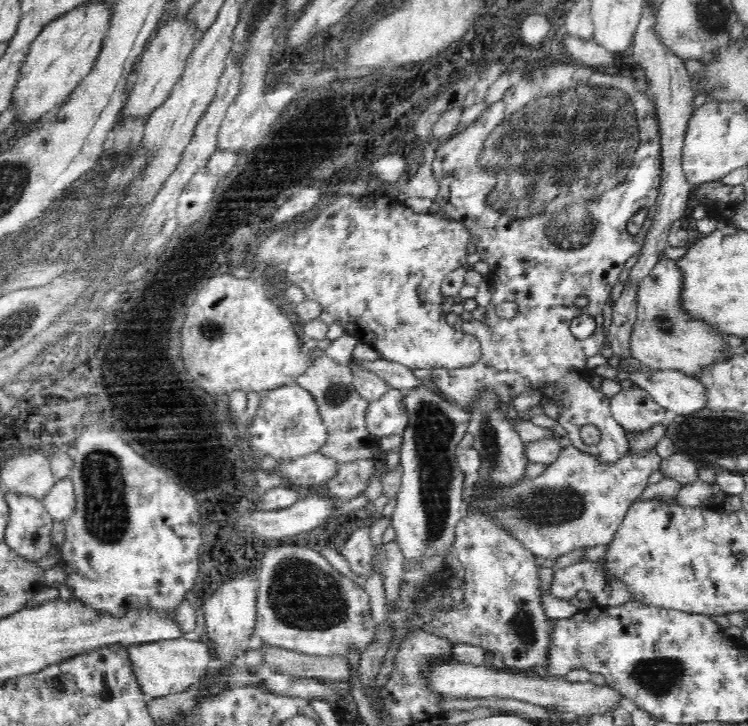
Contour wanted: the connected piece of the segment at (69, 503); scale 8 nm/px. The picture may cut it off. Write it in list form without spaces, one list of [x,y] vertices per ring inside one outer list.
[[[70,477],[58,481],[41,502],[54,520],[64,522],[70,518],[77,504],[76,490]]]

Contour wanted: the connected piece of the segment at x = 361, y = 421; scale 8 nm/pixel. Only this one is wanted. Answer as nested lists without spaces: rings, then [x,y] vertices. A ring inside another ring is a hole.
[[[318,353],[314,360],[313,366],[297,377],[295,383],[314,396],[328,428],[328,440],[319,451],[341,463],[380,458],[380,437],[370,434],[367,430],[366,416],[370,402],[362,399],[353,386],[352,370],[346,364],[334,363],[321,353]]]

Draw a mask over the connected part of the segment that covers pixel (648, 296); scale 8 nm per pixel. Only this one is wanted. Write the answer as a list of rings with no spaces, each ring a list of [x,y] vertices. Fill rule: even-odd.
[[[662,256],[638,284],[637,320],[632,330],[631,350],[633,357],[642,364],[642,367],[658,372],[674,370],[684,373],[686,376],[698,377],[709,367],[732,358],[732,352],[730,352],[732,346],[726,340],[724,331],[716,330],[712,323],[708,323],[704,319],[698,320],[696,317],[692,317],[684,309],[682,292],[684,292],[682,267],[678,265],[678,261]]]

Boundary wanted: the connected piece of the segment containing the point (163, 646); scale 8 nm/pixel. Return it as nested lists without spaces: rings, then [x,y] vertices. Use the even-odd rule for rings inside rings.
[[[189,638],[132,645],[127,648],[127,651],[132,659],[132,665],[134,665],[136,679],[144,694],[150,695],[152,698],[188,690],[192,684],[206,678],[206,674],[209,672],[208,664],[214,661],[208,644]]]

